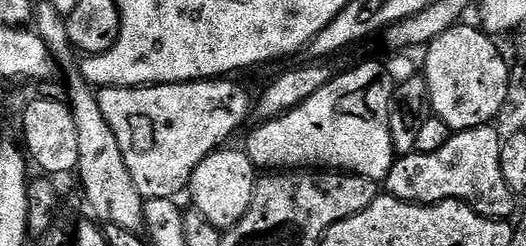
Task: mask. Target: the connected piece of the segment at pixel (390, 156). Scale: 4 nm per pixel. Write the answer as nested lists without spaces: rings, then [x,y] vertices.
[[[383,65],[356,66],[353,70],[346,71],[345,74],[337,73],[331,82],[327,82],[325,86],[318,88],[318,92],[314,92],[314,96],[310,96],[310,100],[306,100],[289,114],[284,114],[281,118],[275,118],[269,122],[257,125],[257,130],[248,138],[248,146],[246,145],[247,156],[257,168],[264,169],[265,166],[265,171],[268,172],[308,172],[313,168],[323,168],[328,172],[357,174],[363,178],[374,180],[378,184],[383,183],[387,179],[388,173],[392,170],[392,163],[398,157],[398,151],[392,147],[392,93],[395,90],[398,90],[397,83],[392,81],[390,72]]]

